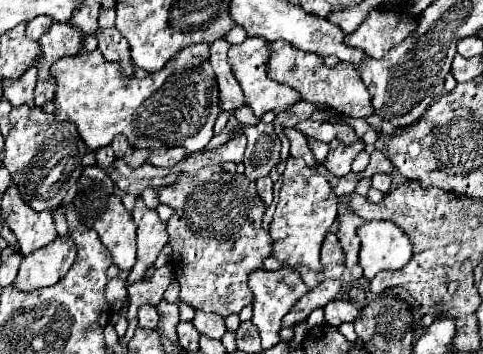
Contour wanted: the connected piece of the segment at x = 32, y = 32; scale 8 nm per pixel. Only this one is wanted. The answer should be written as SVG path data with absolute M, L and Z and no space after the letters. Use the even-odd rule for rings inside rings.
M36 16L36 18L32 18L30 22L28 22L28 26L26 26L26 36L28 38L32 38L32 40L38 40L46 30L48 30L48 26L52 24L52 20L50 18L44 18L44 16Z

